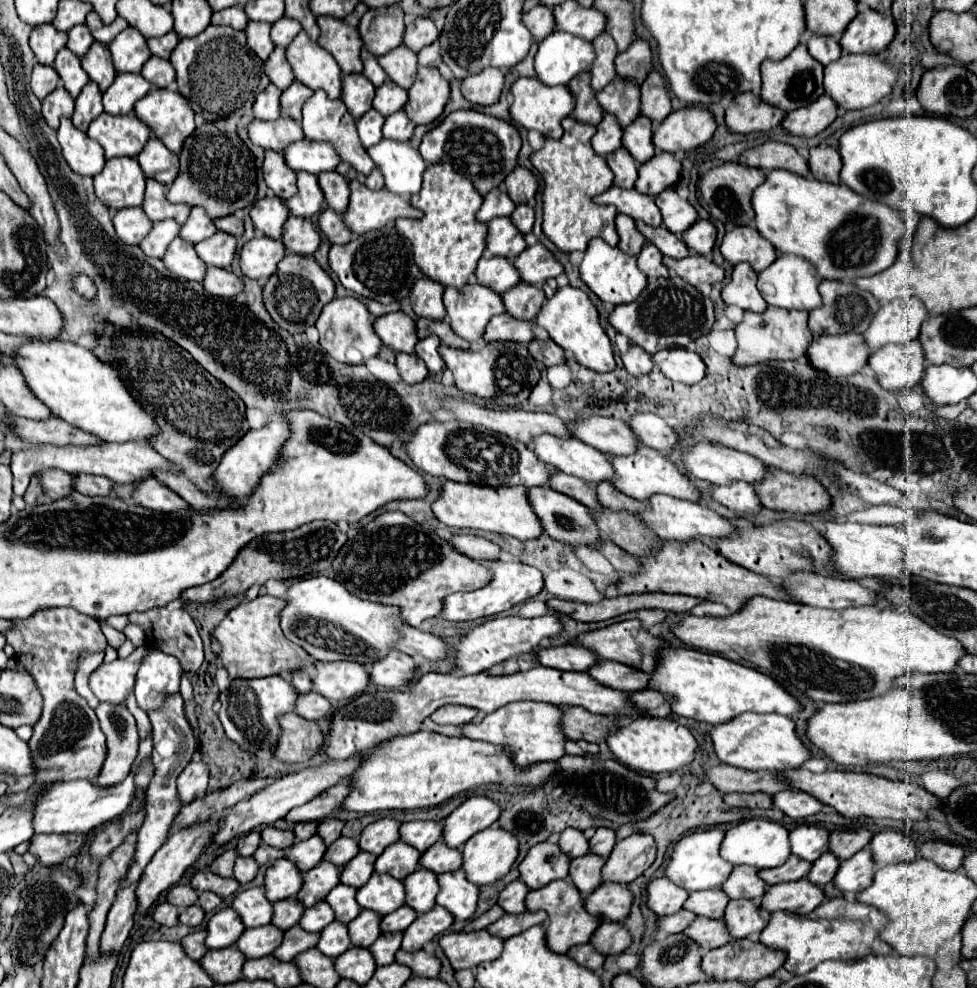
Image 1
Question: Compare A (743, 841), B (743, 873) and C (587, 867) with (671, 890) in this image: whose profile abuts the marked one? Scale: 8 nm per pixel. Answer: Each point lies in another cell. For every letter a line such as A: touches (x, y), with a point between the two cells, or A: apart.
A: apart
B: apart
C: apart

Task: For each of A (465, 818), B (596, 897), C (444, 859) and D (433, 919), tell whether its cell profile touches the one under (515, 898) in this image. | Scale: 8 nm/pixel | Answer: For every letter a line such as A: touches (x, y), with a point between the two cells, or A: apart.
A: apart
B: apart
C: apart
D: apart

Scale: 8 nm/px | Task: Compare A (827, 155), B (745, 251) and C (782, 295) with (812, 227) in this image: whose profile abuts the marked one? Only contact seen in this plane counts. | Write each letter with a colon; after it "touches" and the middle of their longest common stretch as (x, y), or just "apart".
A: touches (824, 181)
B: touches (766, 239)
C: touches (799, 257)

